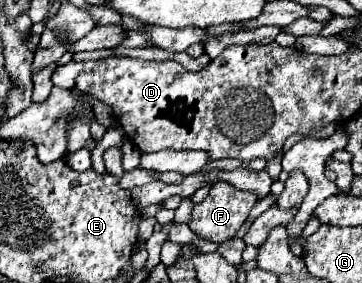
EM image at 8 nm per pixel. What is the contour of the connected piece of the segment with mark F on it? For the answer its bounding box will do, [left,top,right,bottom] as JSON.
[188,183,256,243]

